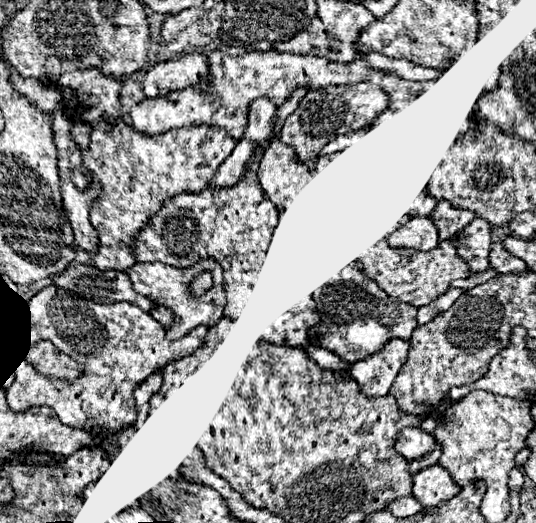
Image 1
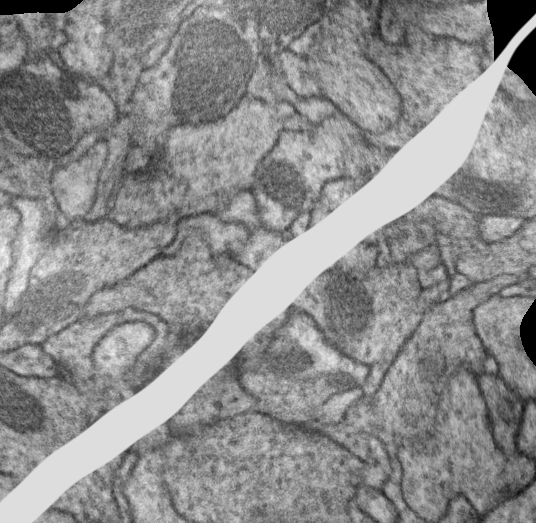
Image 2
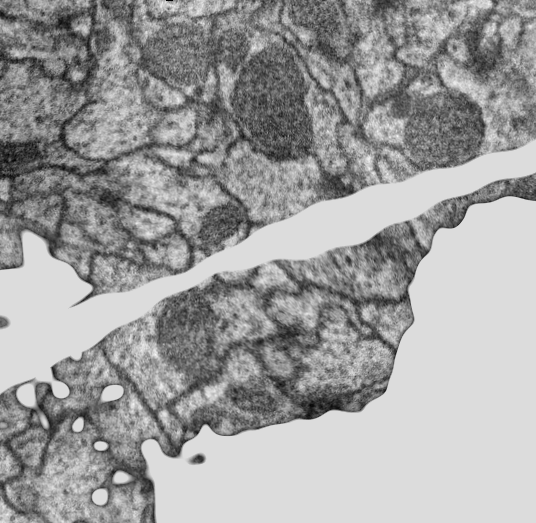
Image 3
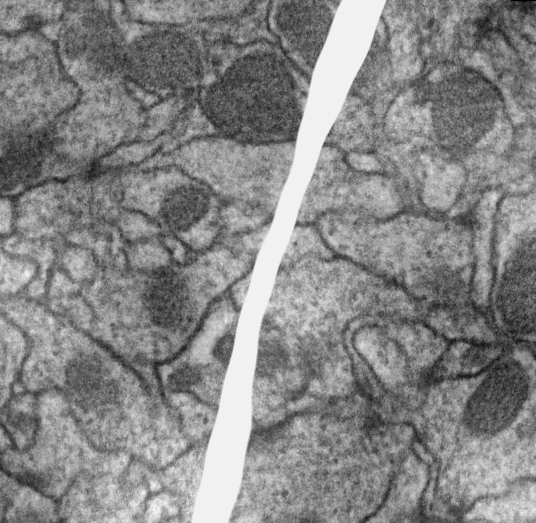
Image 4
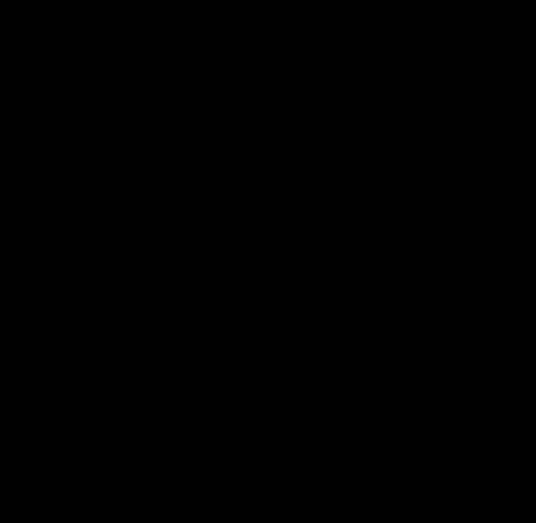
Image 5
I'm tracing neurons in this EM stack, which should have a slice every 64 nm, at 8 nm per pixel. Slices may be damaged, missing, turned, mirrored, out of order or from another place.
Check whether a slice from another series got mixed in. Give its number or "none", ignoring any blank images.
none

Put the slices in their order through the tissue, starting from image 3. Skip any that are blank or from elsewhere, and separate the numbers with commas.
3, 2, 4, 1

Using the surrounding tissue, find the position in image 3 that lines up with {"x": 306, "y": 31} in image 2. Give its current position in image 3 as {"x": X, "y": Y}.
{"x": 163, "y": 84}

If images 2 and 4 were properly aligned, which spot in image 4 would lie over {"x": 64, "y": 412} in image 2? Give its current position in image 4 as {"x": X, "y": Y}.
{"x": 443, "y": 420}

